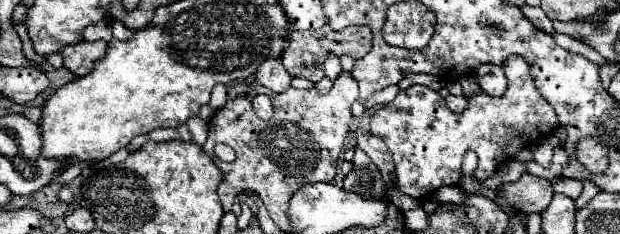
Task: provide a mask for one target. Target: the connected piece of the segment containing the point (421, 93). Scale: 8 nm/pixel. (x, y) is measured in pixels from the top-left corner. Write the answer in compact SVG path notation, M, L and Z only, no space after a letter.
M514 55L502 69L508 79L506 97L490 97L488 93L474 95L468 99L468 109L464 113L452 113L438 91L424 85L412 85L370 117L370 133L382 137L394 157L398 191L414 199L424 199L444 185L456 185L461 176L462 157L468 149L478 153L476 177L484 181L506 159L558 127L554 109L534 87L530 65Z

